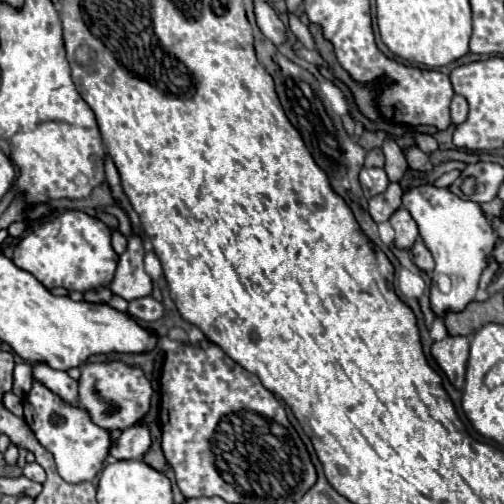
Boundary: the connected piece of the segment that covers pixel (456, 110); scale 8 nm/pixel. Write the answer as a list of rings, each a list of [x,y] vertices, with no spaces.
[[[455,95],[453,101],[451,101],[451,119],[453,119],[453,125],[461,125],[467,119],[467,113],[469,113],[467,99],[461,97],[461,95]]]

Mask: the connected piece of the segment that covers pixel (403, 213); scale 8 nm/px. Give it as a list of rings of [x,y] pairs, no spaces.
[[[403,207],[397,209],[397,213],[393,213],[389,223],[395,229],[395,247],[411,249],[419,233],[417,233],[417,223],[413,221],[413,217],[409,217],[409,211]]]

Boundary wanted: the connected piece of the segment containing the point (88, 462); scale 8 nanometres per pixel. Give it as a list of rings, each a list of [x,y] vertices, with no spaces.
[[[33,381],[33,387],[27,393],[23,407],[25,407],[25,421],[35,433],[37,441],[47,451],[53,453],[59,475],[67,483],[93,481],[95,475],[103,469],[105,457],[109,455],[111,431],[95,425],[83,407],[69,405],[55,393],[49,393],[49,389],[45,389],[43,385],[37,385],[37,381]]]

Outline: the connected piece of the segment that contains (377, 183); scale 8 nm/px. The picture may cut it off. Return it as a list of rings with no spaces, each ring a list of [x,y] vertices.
[[[363,167],[359,179],[361,179],[361,187],[363,187],[363,193],[365,193],[367,199],[383,193],[387,189],[387,185],[389,185],[389,179],[387,179],[385,171],[377,169],[377,167],[373,167],[373,169]]]

